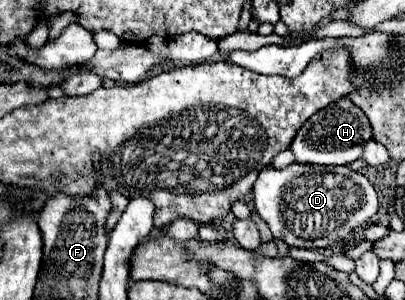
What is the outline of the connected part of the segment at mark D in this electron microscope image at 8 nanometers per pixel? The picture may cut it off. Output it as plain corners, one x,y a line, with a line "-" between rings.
293,162
283,170
265,166
259,172
251,194
253,194
255,210
271,228
273,238
283,240
291,248
311,248
311,250
329,248
339,238
367,224
377,214
379,208
377,192
369,184
369,180
363,174
349,170
347,166
315,166
315,164
299,164
299,162

